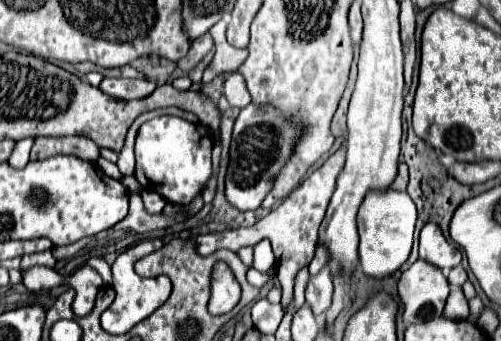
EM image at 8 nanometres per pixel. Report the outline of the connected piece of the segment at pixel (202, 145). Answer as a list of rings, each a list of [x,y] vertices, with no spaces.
[[[159,116],[145,122],[135,140],[137,168],[135,178],[143,188],[161,194],[167,202],[187,206],[203,194],[211,178],[211,132],[201,126],[187,122],[179,116]]]

